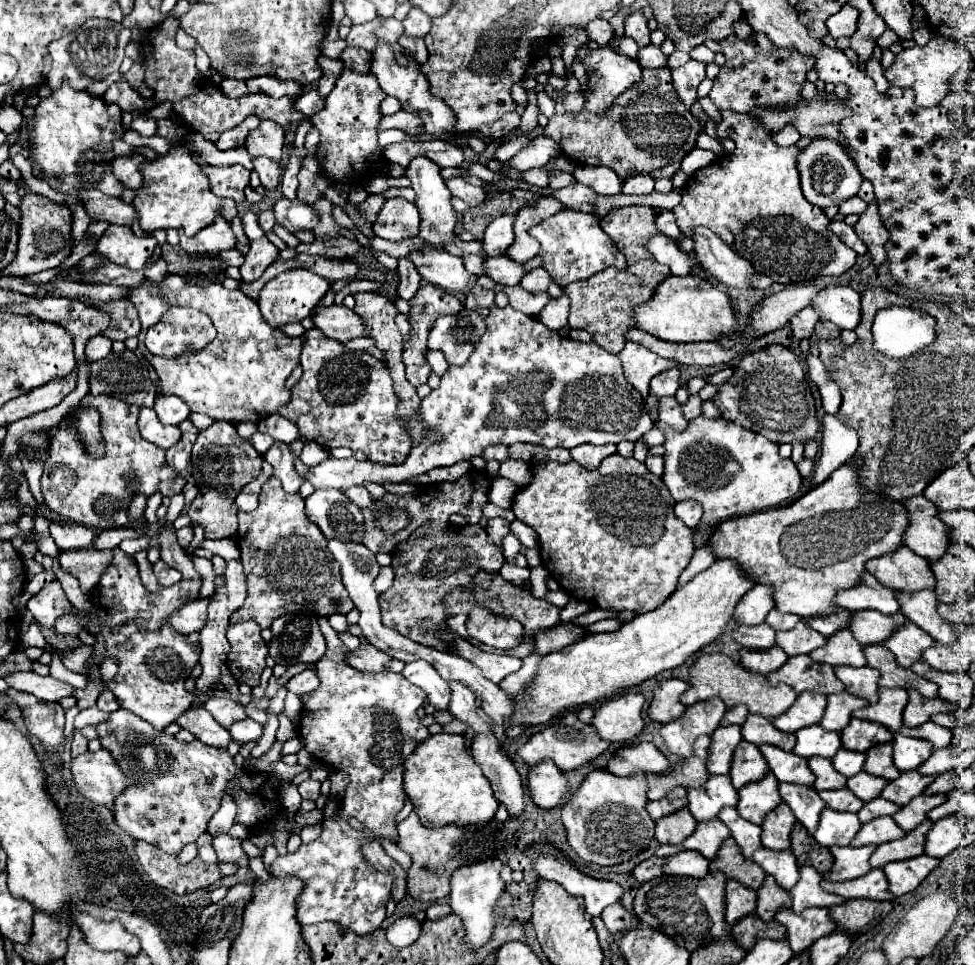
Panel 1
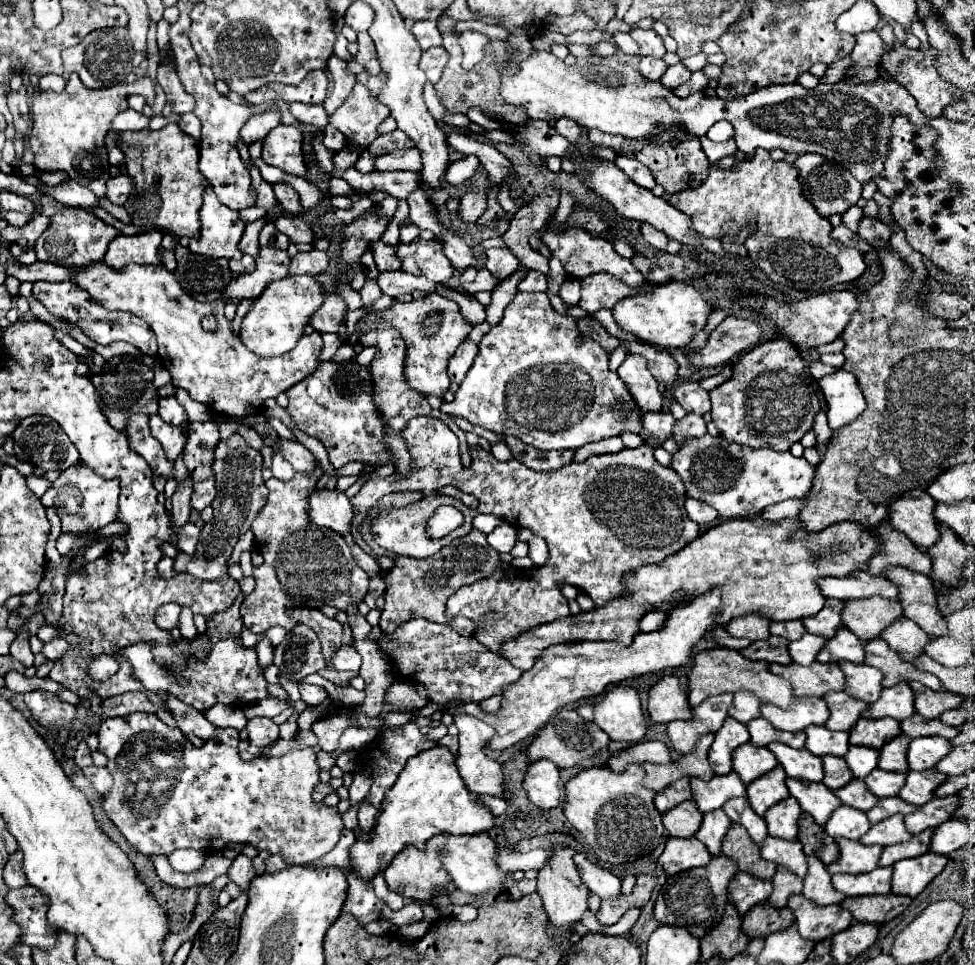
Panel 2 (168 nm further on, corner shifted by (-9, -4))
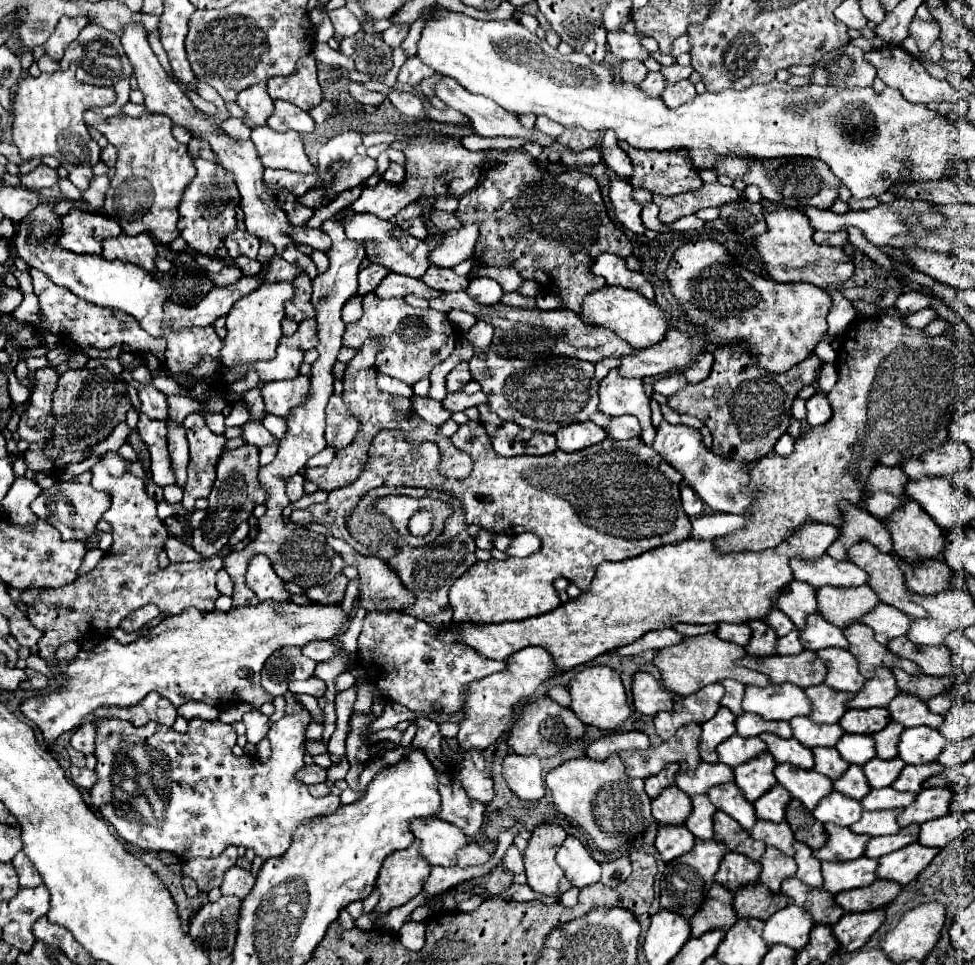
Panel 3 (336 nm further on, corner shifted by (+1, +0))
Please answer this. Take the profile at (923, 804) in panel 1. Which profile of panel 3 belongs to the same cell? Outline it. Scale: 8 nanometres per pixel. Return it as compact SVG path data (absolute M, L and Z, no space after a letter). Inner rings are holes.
M925 788L917 794L915 802L897 816L897 824L905 828L909 824L923 824L927 820L941 818L951 812L949 810L951 800L953 792L949 788Z

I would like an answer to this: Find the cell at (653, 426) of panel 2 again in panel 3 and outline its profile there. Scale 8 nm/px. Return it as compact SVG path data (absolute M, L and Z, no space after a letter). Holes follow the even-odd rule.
M615 416L611 418L611 426L607 428L607 434L617 440L629 440L641 436L641 424L633 416Z

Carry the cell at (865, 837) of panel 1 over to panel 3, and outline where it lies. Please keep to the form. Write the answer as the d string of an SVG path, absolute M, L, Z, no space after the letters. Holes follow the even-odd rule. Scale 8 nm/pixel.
M877 810L877 812L863 812L861 820L851 826L855 834L869 834L869 836L885 836L897 834L901 828L897 826L897 814L901 810Z

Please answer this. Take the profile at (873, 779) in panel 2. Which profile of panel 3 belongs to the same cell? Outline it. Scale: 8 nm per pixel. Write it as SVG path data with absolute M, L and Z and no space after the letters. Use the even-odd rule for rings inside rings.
M873 758L863 766L863 772L865 772L871 788L885 788L885 786L893 784L893 780L899 776L903 766L905 766L905 762L901 762L901 758L893 758L893 760Z

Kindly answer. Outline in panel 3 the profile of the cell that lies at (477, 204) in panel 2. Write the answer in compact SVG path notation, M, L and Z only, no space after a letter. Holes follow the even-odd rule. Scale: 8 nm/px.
M431 210L431 220L433 220L433 224L435 224L441 232L447 232L447 230L451 230L451 228L459 228L459 226L461 226L461 220L457 218L455 212Z

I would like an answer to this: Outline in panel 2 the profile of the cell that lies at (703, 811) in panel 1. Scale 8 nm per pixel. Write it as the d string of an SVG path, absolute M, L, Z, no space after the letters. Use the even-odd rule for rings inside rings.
M729 772L723 776L713 776L709 782L701 778L691 778L691 790L695 804L701 812L711 812L721 808L729 798L745 796L745 784L741 782L739 774Z

